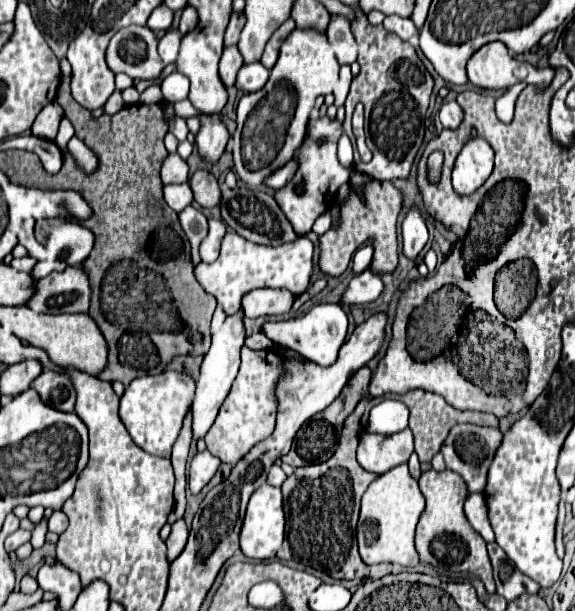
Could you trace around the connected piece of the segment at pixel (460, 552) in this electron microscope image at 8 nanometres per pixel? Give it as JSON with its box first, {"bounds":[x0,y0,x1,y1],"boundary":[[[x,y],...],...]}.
{"bounds":[416,471,496,593],"boundary":[[[424,471],[420,477],[420,489],[426,497],[426,509],[422,513],[420,525],[416,529],[416,549],[422,563],[430,563],[432,567],[440,567],[444,571],[456,573],[472,573],[480,577],[486,585],[488,593],[496,593],[492,563],[486,551],[486,541],[472,529],[464,513],[464,501],[468,497],[468,487],[458,473],[452,471]]]}

